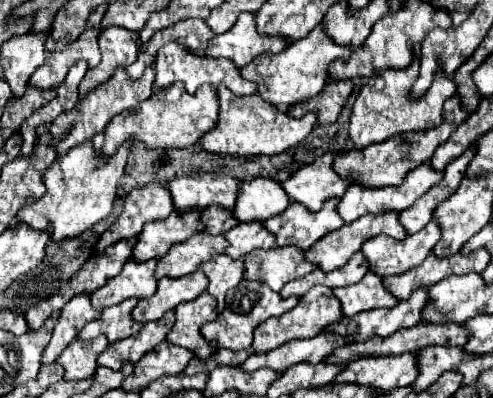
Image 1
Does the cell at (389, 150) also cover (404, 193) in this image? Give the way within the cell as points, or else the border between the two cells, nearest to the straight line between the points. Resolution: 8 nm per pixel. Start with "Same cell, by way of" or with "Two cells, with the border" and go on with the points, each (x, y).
Two cells, with the border (351, 184), (369, 188), (399, 186), (399, 184), (403, 183), (405, 176), (409, 172), (418, 168), (421, 164), (432, 161)

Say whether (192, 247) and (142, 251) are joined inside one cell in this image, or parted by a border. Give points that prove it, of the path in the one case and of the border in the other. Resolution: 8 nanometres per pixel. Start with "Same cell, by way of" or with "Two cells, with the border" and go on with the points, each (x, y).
Two cells, with the border (159, 259), (167, 254), (173, 247), (173, 244), (184, 242), (197, 232), (204, 231)

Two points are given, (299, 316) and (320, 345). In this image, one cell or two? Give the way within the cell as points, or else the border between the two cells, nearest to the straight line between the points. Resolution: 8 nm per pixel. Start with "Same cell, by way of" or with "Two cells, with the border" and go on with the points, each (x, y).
Two cells, with the border (255, 353), (263, 355), (264, 353), (275, 351), (275, 348), (280, 348), (283, 344), (290, 343), (291, 340), (312, 338), (326, 331)

